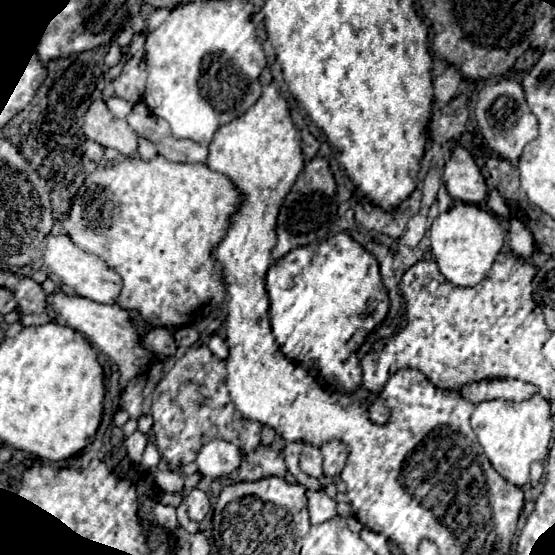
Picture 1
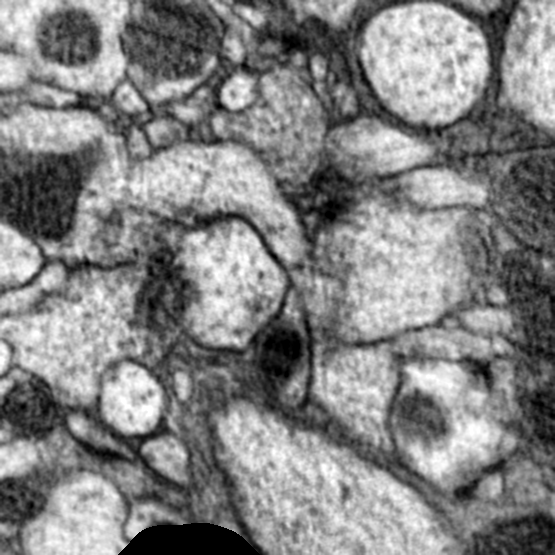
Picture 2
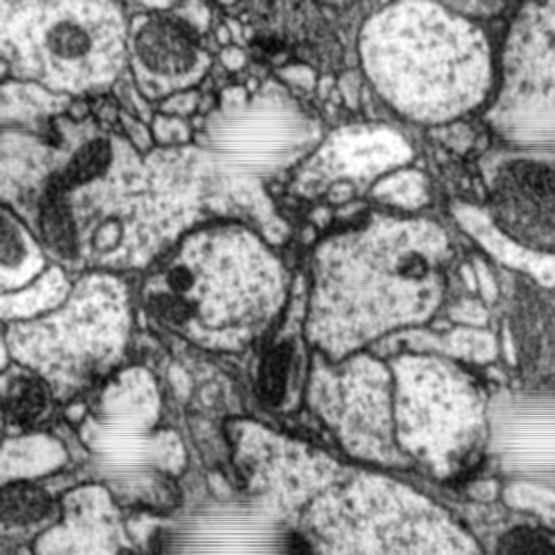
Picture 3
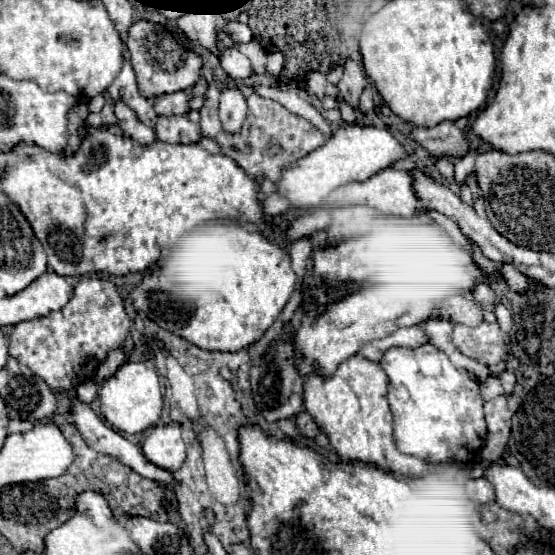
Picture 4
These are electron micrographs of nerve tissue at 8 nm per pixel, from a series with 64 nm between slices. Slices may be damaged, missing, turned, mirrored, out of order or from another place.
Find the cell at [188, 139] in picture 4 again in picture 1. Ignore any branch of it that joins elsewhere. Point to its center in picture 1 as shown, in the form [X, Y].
[310, 460]

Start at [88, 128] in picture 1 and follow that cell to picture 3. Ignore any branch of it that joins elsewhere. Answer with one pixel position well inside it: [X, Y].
[470, 311]

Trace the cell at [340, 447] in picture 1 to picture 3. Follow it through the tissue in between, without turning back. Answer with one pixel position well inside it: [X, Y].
[139, 134]

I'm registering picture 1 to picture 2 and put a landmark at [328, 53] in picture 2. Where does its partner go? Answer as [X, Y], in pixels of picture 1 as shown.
[122, 447]

